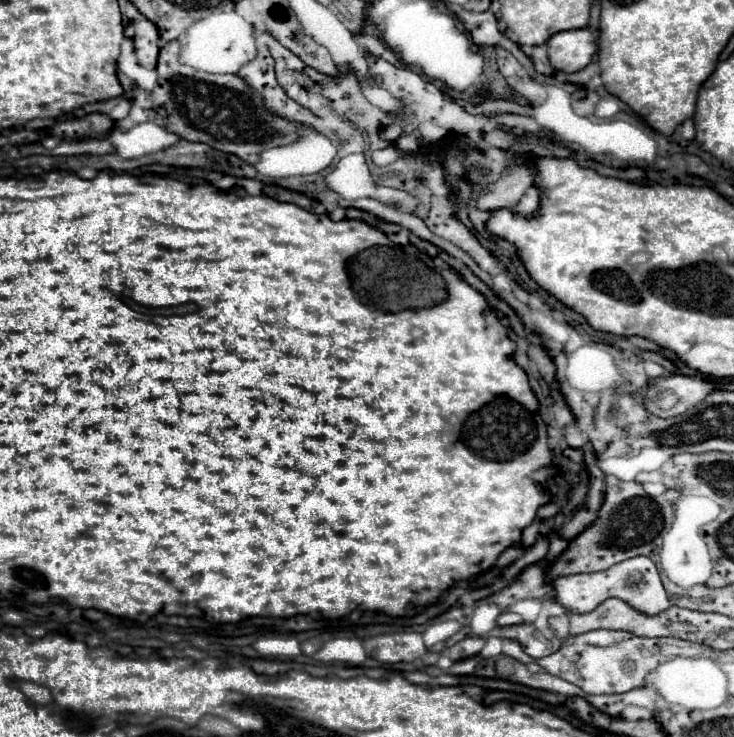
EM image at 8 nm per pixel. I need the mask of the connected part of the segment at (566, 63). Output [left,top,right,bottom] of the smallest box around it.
[547,29,597,73]

